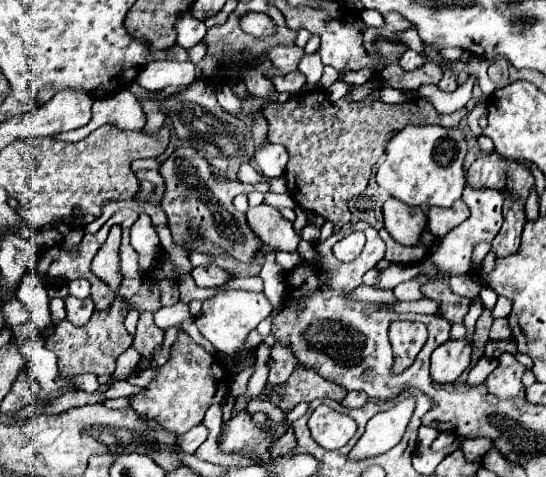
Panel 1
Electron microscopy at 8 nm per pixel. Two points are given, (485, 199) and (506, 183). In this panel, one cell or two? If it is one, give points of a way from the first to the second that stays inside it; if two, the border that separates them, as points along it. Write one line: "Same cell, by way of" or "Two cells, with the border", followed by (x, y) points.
Two cells, with the border (467, 183), (472, 188), (494, 189), (495, 191), (502, 193), (504, 199), (503, 224), (500, 228), (500, 231), (498, 232), (498, 235), (491, 242)

